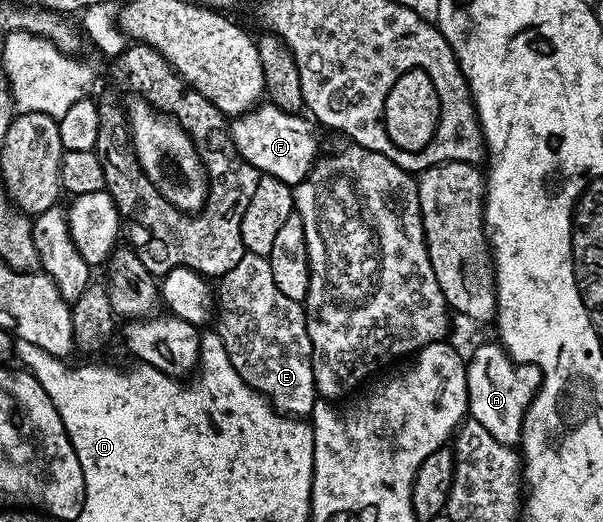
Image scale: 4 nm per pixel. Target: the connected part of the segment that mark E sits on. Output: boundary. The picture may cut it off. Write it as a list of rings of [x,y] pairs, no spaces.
[[[247,252],[240,258],[240,262],[236,262],[236,266],[232,266],[232,270],[220,277],[216,284],[217,314],[216,331],[224,342],[224,350],[228,350],[232,366],[236,366],[236,374],[244,378],[248,387],[265,396],[273,404],[275,412],[295,418],[309,417],[314,410],[316,393],[314,347],[306,329],[306,309],[299,301],[287,298],[276,287],[276,281],[272,279],[272,266],[267,257]]]

